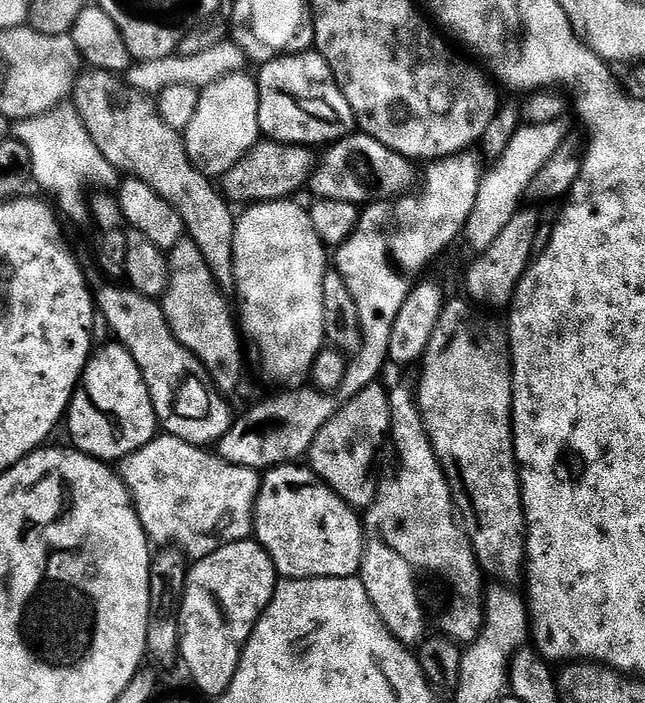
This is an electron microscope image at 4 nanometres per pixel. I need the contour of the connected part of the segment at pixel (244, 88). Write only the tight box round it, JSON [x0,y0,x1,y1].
[183,72,262,178]

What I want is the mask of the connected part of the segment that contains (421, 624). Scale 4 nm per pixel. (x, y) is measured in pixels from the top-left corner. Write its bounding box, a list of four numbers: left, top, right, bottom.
[358,388,482,642]

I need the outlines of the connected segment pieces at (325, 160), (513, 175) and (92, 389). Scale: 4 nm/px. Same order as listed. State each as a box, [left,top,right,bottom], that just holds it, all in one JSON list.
[[310,134,414,206],[463,120,566,250],[66,342,158,462]]

